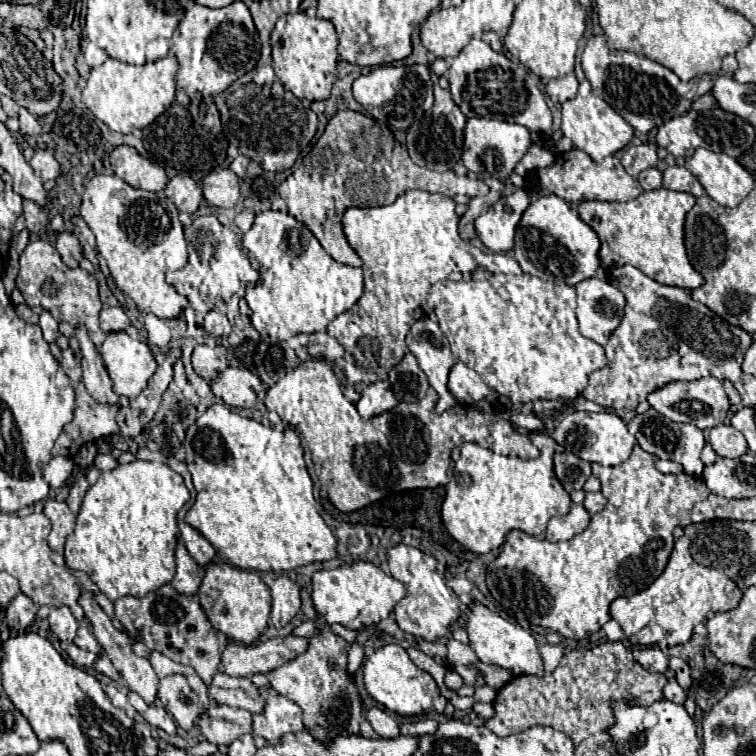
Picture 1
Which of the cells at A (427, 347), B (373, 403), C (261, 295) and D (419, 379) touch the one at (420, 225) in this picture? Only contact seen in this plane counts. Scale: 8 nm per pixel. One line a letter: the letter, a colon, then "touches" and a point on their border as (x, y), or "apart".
A: touches (409, 329)
B: touches (373, 382)
C: touches (354, 304)
D: touches (396, 364)

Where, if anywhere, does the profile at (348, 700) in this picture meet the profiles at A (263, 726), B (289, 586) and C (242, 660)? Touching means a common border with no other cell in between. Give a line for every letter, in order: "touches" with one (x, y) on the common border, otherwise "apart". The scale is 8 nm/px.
A: touches (293, 702)
B: apart
C: touches (291, 660)

